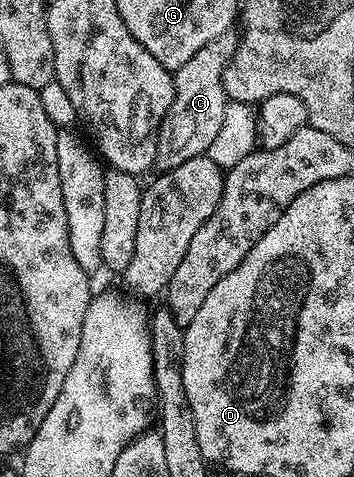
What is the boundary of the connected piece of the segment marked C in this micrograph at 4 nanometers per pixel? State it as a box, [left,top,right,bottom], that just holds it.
[156,27,239,170]

